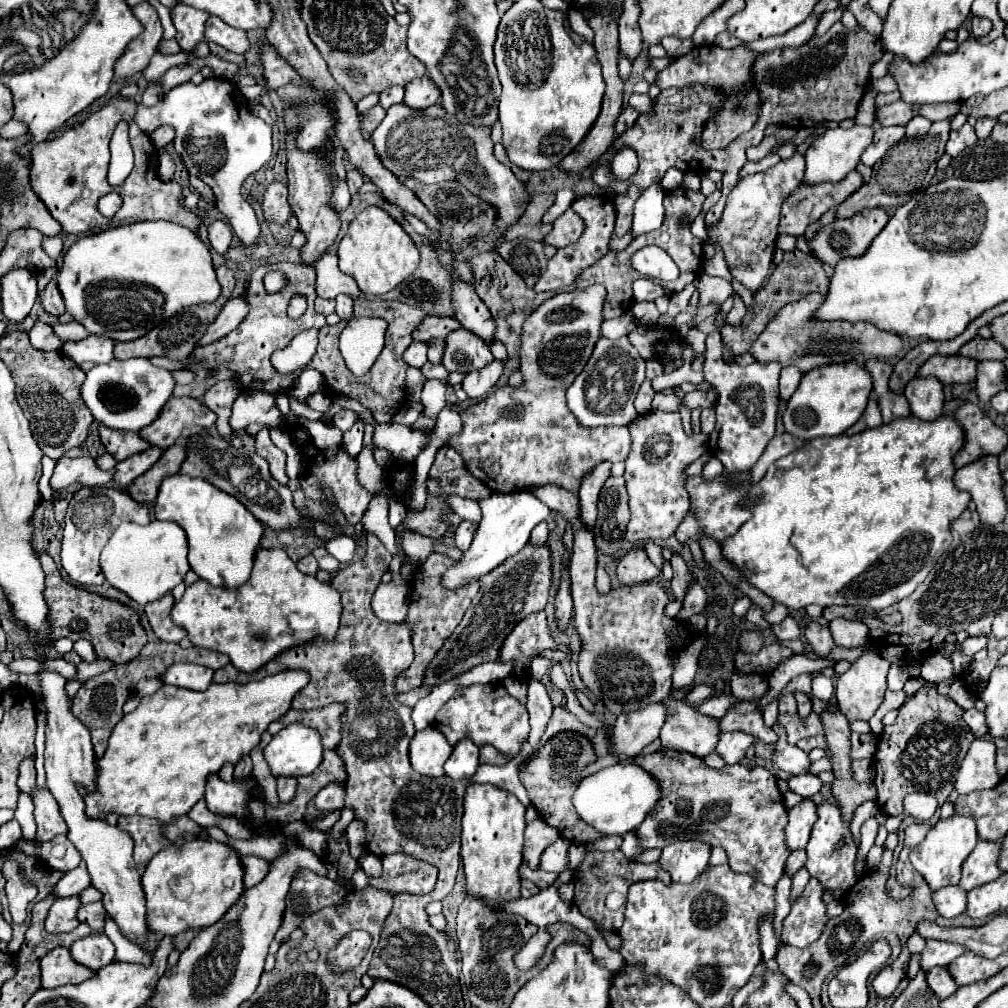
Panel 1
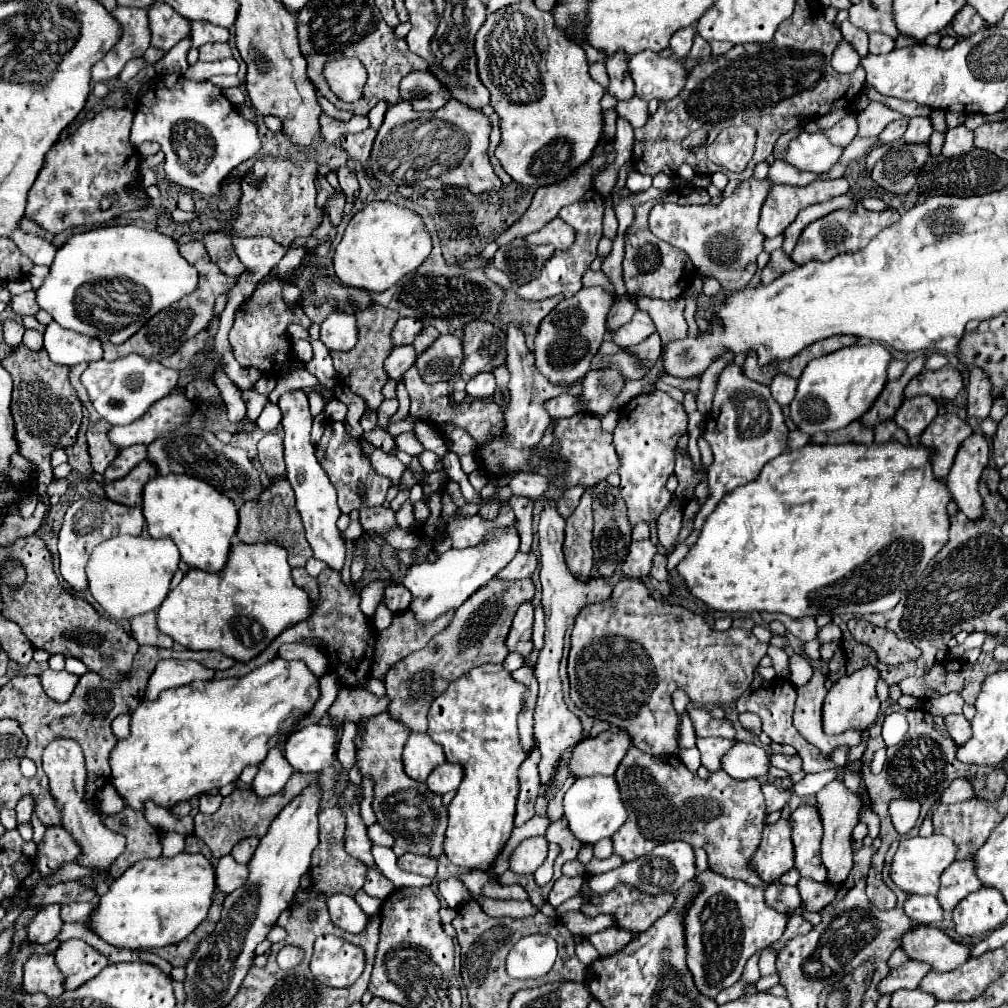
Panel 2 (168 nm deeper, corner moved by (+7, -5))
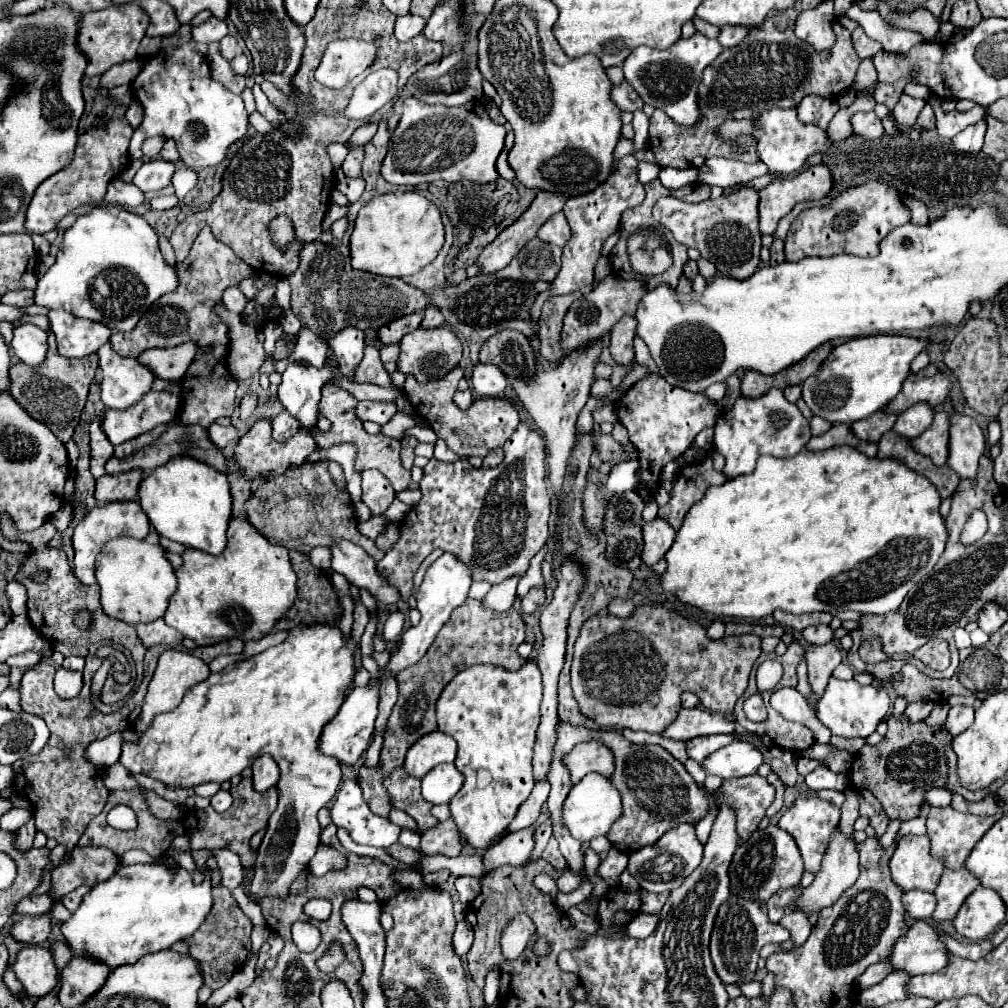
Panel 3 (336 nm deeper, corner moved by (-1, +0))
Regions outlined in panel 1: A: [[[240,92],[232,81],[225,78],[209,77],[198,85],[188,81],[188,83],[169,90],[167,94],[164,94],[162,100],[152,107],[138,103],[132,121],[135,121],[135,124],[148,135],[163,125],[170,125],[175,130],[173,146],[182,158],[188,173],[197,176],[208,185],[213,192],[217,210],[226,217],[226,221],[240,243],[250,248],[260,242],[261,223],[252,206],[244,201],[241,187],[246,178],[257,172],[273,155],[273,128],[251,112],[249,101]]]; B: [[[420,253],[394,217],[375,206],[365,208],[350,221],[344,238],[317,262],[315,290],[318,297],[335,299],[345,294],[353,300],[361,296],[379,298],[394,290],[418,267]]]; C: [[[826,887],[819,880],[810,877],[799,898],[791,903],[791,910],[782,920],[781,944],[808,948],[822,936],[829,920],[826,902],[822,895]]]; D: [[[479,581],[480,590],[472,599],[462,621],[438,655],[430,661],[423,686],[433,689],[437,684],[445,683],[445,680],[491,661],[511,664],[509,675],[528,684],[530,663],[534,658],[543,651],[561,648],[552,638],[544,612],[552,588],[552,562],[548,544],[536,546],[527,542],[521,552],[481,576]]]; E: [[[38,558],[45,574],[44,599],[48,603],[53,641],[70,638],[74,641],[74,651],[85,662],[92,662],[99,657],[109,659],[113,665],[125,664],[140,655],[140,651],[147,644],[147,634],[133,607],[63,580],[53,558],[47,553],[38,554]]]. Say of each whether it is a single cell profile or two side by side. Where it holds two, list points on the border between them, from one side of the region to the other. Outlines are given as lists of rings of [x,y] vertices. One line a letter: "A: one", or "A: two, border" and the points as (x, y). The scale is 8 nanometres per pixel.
A: one
B: two, border (335, 249), (339, 269), (347, 273), (355, 281), (363, 295)
C: one
D: two, border (543, 611), (529, 613), (507, 634), (499, 647), (495, 660)
E: two, border (74, 641), (81, 638), (87, 639), (97, 656)

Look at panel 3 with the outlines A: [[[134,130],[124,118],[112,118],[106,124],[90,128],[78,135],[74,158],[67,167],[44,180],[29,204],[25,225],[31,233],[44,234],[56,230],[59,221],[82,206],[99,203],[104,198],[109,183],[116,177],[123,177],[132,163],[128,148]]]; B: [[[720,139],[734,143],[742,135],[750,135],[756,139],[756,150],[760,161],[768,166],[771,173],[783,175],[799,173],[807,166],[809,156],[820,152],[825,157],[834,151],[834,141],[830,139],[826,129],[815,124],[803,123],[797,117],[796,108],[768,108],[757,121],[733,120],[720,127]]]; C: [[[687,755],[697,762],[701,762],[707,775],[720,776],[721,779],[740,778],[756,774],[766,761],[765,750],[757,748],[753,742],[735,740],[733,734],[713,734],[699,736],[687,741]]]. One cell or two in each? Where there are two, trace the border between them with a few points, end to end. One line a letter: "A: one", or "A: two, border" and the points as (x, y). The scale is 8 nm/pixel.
A: one
B: one
C: two, border (735, 740), (713, 751), (701, 762)

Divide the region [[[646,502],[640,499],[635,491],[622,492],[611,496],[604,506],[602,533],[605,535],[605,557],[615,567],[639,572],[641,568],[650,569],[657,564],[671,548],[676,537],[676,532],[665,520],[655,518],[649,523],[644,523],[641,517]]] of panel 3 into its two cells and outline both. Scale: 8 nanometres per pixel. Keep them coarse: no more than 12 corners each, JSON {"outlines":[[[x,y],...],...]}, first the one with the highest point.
{"outlines":[[[635,491],[611,496],[601,534],[605,557],[635,573],[646,502]],[[655,518],[644,523],[642,563],[650,569],[665,557],[676,532]]]}

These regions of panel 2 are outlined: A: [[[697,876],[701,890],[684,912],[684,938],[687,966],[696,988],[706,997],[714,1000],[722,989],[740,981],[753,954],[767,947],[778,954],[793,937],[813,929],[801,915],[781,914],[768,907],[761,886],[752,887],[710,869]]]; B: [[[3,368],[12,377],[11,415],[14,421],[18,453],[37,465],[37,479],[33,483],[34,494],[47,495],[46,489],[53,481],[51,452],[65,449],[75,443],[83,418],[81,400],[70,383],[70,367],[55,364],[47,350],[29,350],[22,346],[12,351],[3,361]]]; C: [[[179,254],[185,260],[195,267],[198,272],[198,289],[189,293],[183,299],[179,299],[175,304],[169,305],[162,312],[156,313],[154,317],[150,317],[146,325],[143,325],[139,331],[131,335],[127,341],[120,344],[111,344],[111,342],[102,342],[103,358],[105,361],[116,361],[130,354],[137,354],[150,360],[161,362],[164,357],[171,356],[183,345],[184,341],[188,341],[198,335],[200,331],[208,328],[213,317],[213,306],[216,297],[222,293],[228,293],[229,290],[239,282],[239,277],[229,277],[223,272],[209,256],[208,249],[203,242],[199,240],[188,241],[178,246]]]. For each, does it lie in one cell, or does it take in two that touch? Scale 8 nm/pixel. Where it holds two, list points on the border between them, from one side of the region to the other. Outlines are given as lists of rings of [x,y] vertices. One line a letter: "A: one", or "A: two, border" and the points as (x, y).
A: two, border (789, 915), (784, 931), (769, 946)
B: one
C: one

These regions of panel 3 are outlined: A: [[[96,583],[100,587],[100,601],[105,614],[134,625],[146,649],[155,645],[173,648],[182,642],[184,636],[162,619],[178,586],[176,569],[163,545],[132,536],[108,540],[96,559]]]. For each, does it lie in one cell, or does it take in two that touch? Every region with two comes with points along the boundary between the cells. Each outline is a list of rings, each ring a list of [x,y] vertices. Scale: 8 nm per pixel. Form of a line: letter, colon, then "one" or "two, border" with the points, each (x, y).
A: two, border (161, 618), (139, 622), (134, 625)

